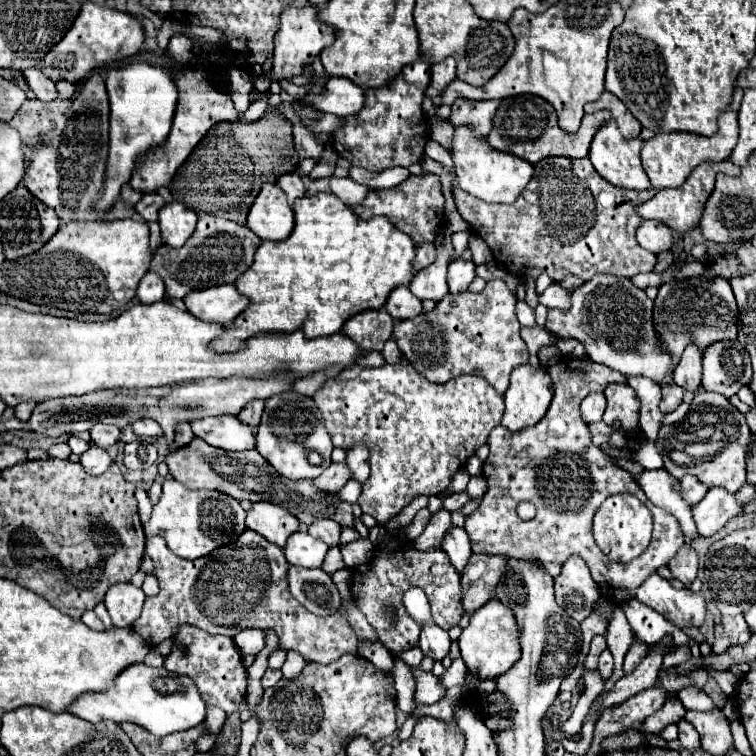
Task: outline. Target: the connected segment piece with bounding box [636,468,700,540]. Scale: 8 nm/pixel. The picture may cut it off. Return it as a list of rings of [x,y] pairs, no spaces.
[[[664,468],[644,470],[640,476],[636,476],[636,482],[640,484],[646,498],[654,506],[676,516],[676,520],[682,528],[682,534],[686,538],[690,538],[690,540],[700,538],[700,534],[696,530],[696,522],[692,518],[692,506],[682,498],[682,494],[678,490],[678,480],[674,476],[670,476]]]

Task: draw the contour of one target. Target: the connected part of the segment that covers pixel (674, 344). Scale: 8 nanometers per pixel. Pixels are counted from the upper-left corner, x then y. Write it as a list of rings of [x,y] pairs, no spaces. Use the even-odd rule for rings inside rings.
[[[702,276],[670,280],[660,286],[658,298],[654,300],[654,326],[662,342],[668,346],[674,366],[682,356],[688,342],[696,342],[706,348],[718,340],[736,340],[736,300],[728,280],[712,278],[706,280]]]

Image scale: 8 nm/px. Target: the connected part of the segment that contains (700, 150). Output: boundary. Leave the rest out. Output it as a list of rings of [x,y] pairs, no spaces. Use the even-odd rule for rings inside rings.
[[[724,110],[718,118],[718,132],[714,136],[696,136],[696,134],[688,134],[688,132],[662,132],[662,134],[646,140],[642,146],[642,164],[652,182],[652,188],[656,188],[656,190],[678,188],[688,178],[690,170],[694,166],[698,166],[700,162],[726,160],[730,156],[730,152],[734,150],[736,142],[738,142],[736,112]]]

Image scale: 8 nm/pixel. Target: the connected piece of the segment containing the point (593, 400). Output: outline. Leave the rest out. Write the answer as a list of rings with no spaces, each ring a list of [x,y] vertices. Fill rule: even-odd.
[[[588,394],[588,396],[582,400],[582,404],[580,404],[582,420],[584,420],[586,424],[592,424],[592,422],[602,420],[604,408],[606,408],[606,398],[604,398],[604,394]]]

